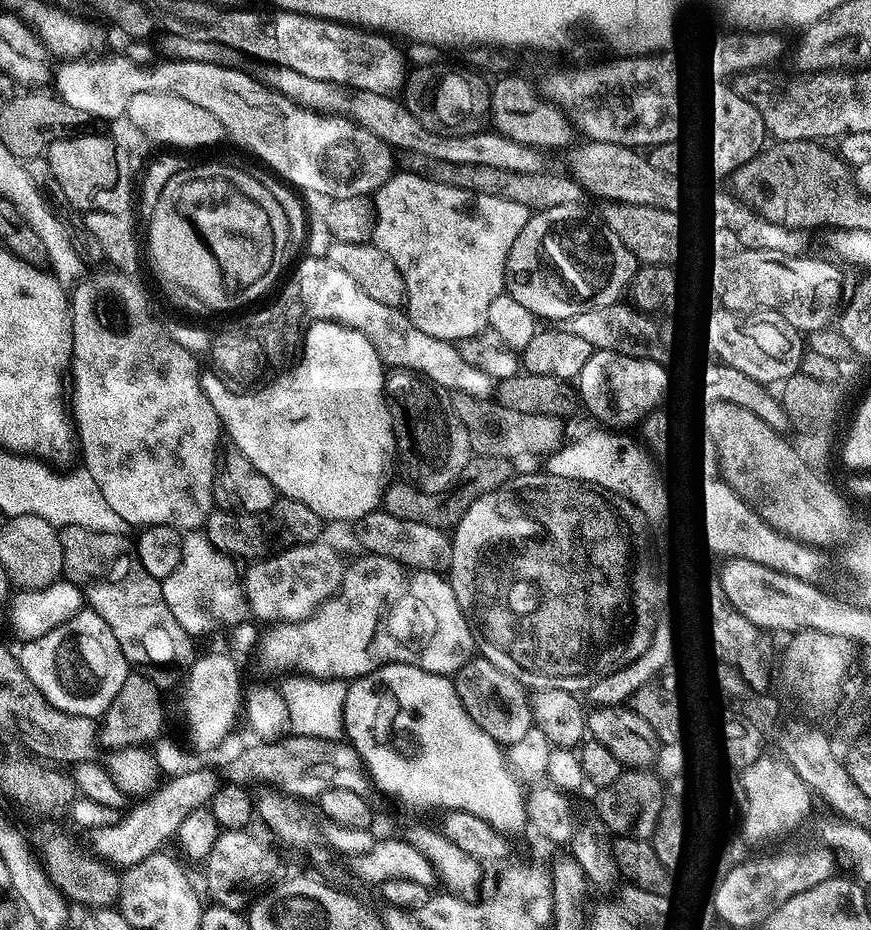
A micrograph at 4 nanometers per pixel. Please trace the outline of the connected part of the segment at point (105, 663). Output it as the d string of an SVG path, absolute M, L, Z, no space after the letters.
M82 610L62 626L42 634L42 638L23 643L18 659L26 678L58 710L75 716L103 717L108 707L118 698L118 690L130 674L128 660L118 646L118 638L110 626L91 610Z

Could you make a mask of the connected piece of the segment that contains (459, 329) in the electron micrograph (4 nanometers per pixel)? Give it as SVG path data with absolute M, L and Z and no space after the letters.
M407 170L393 173L373 195L372 202L378 216L372 244L395 265L404 280L409 325L428 337L448 343L459 342L485 329L489 306L505 291L507 256L528 220L529 206L492 195L455 189L454 186L439 185Z

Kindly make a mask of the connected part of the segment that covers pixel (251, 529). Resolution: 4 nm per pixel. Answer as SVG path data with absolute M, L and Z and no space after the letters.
M277 498L266 511L259 512L258 514L250 514L249 516L235 512L213 510L209 514L202 532L208 537L213 547L228 557L239 558L238 556L241 556L242 559L248 560L247 562L255 562L261 558L274 556L277 552L284 552L286 549L293 548L299 544L317 543L321 539L320 527L322 527L320 517L316 516L306 506L302 506L302 502L287 498Z

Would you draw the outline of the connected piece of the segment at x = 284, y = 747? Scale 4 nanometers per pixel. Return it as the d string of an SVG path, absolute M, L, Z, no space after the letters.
M289 735L290 738L282 740L255 742L256 744L244 749L230 764L228 770L229 779L237 784L249 784L248 782L268 782L281 790L283 795L293 799L307 800L306 798L317 799L326 790L335 785L336 780L336 752L331 745L332 742L323 737Z

